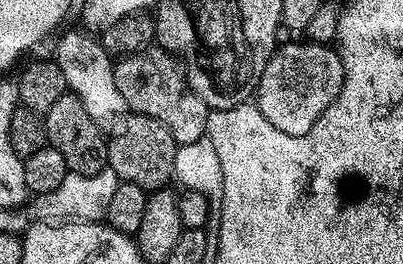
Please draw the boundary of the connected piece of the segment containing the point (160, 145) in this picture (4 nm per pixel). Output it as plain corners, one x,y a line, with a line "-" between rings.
133,112
121,119
118,128
114,135
109,135
106,164
112,172
116,172
119,182
136,184
147,192
169,187
174,176
174,157
179,147
172,132
168,132
168,128
160,124
160,120
152,120
152,116

